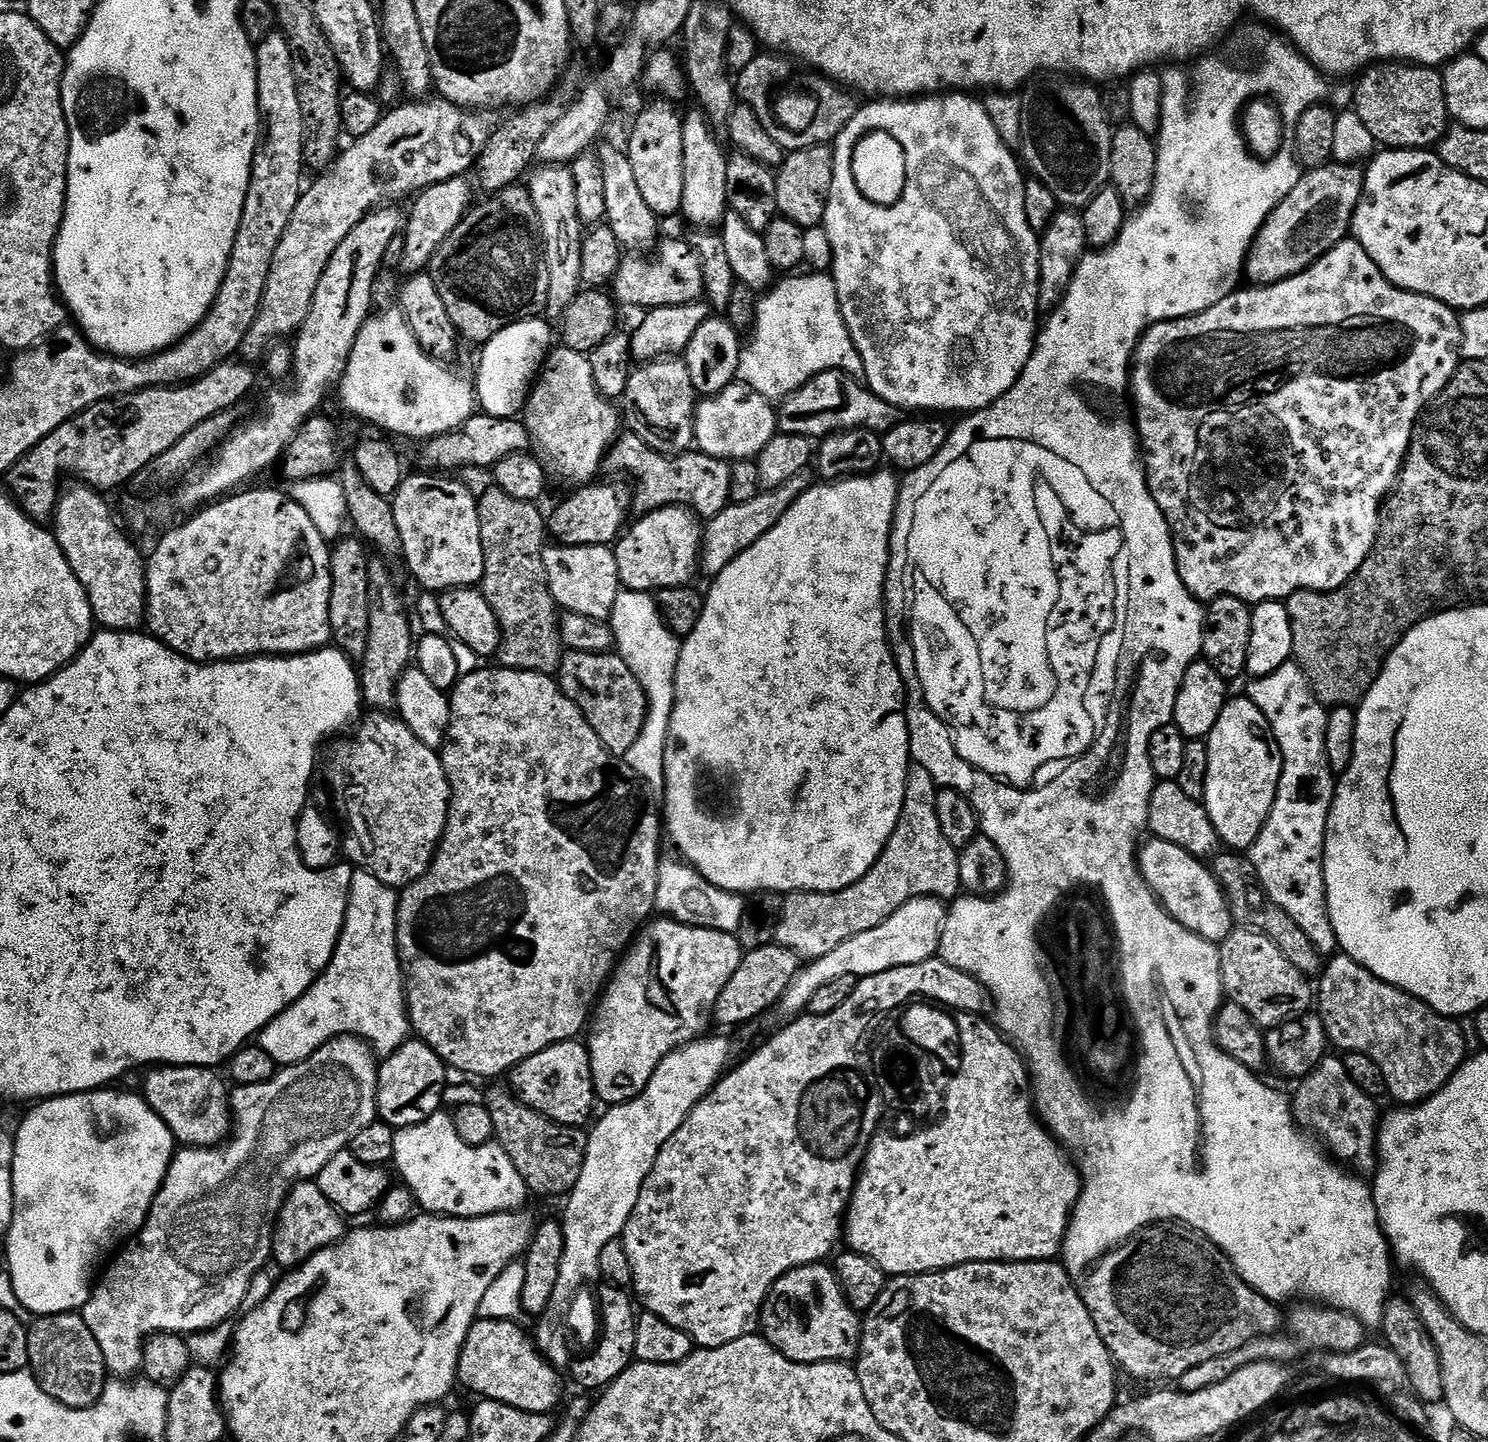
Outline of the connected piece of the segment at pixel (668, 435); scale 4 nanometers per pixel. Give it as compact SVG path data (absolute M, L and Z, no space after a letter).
M682 358L649 360L641 363L628 377L622 397L622 420L627 431L638 434L646 446L658 450L663 456L677 456L693 447L697 403L686 361Z

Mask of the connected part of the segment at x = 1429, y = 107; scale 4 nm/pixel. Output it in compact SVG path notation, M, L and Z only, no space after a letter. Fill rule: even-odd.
M1381 62L1369 67L1360 78L1354 110L1366 130L1374 134L1377 145L1388 150L1428 150L1439 145L1448 133L1450 117L1444 77L1437 69L1407 62Z

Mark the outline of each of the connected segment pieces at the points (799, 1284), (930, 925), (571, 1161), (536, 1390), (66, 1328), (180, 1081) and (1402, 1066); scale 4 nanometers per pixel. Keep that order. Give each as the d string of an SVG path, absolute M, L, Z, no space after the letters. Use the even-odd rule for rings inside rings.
M827 1263L804 1264L774 1282L760 1307L759 1331L783 1356L799 1364L843 1364L860 1355L862 1316L846 1302Z
M919 896L906 902L895 914L886 918L886 922L874 926L874 930L866 930L866 934L858 934L842 942L842 946L830 950L830 954L805 963L784 991L782 1007L788 1012L796 1012L792 1014L800 1014L807 1009L818 986L826 986L826 982L834 982L834 978L873 976L886 970L894 970L898 966L910 966L933 959L940 947L945 915L945 901L934 896Z
M492 1088L482 1097L483 1106L490 1114L495 1139L506 1150L510 1162L514 1162L518 1174L522 1174L529 1193L563 1197L571 1192L582 1174L588 1132L580 1126L554 1123L541 1112L526 1106L515 1092L504 1088Z
M477 1319L464 1339L457 1383L474 1392L478 1398L502 1402L524 1413L549 1415L562 1398L561 1375L518 1325L510 1320Z
M79 1313L37 1317L28 1327L29 1369L44 1393L71 1409L92 1408L108 1381L102 1348Z
M165 1064L151 1069L144 1080L144 1101L166 1122L181 1145L215 1148L228 1139L234 1121L230 1111L230 1092L212 1068L190 1068L186 1064Z
M1336 954L1323 965L1319 973L1318 1015L1324 1023L1324 1033L1329 1041L1344 1052L1366 1054L1378 1062L1378 1070L1384 1075L1387 1095L1392 1095L1397 1105L1415 1106L1423 1104L1431 1096L1442 1091L1446 1082L1460 1068L1466 1059L1464 1052L1464 1032L1457 1021L1450 1016L1439 1016L1429 1004L1424 1004L1409 992L1379 980L1370 970L1348 956Z

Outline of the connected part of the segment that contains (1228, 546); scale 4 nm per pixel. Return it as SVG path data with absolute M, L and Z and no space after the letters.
M1355 238L1338 242L1338 246L1334 246L1334 250L1330 250L1322 258L1318 258L1318 262L1314 262L1306 270L1302 270L1282 282L1247 287L1241 287L1226 298L1222 298L1222 302L1218 302L1198 314L1184 316L1181 320L1167 320L1154 325L1153 328L1147 328L1140 341L1136 343L1136 353L1132 355L1130 393L1132 392L1132 404L1136 407L1134 427L1142 449L1144 475L1148 478L1150 494L1154 498L1154 502L1158 502L1172 531L1172 545L1176 551L1176 565L1182 582L1188 587L1191 596L1195 596L1201 602L1211 602L1219 596L1233 596L1249 606L1255 606L1267 600L1287 601L1288 597L1293 596L1295 592L1333 592L1334 589L1343 586L1360 569L1362 562L1366 562L1380 529L1380 509L1384 501L1391 496L1392 489L1400 479L1400 468L1404 465L1416 421L1419 420L1421 412L1431 404L1434 397L1448 385L1450 378L1462 363L1462 353L1460 351L1461 317L1458 315L1457 309L1450 308L1429 296L1423 296L1417 292L1407 292L1405 288L1391 284L1384 277L1379 266L1370 258L1370 254L1366 254L1364 247Z

